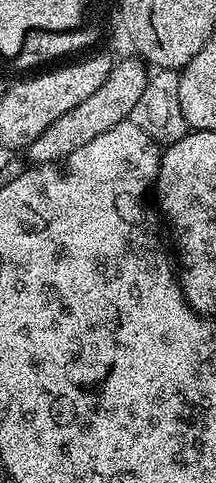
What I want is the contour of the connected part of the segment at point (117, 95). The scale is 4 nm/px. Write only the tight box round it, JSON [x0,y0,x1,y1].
[26,57,150,163]

